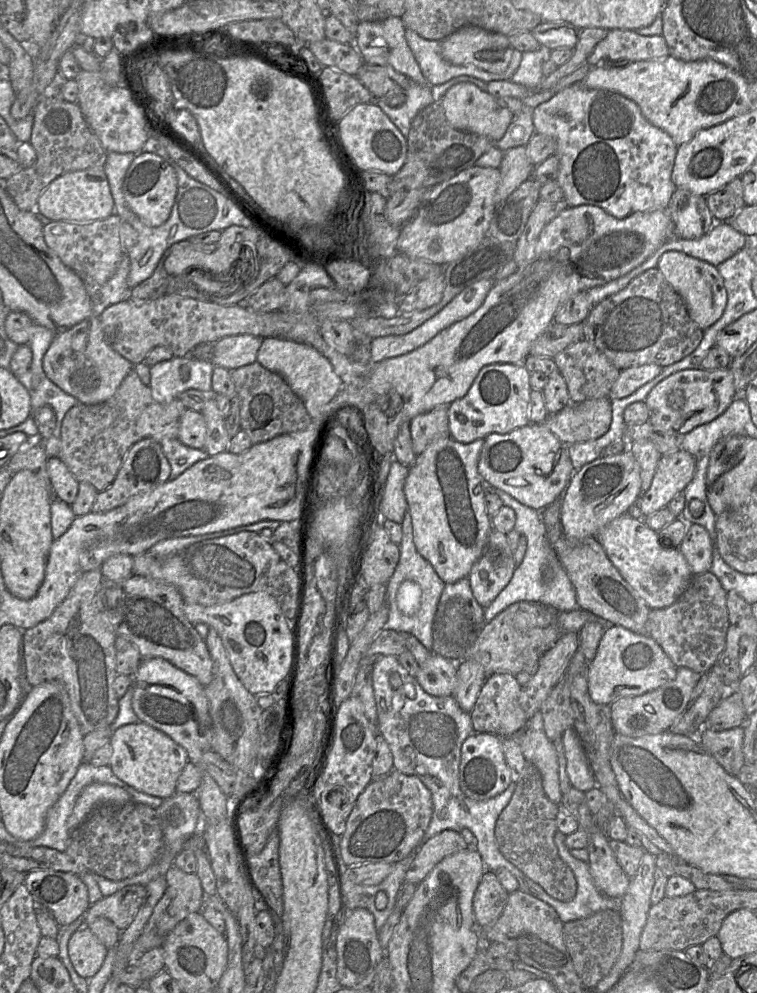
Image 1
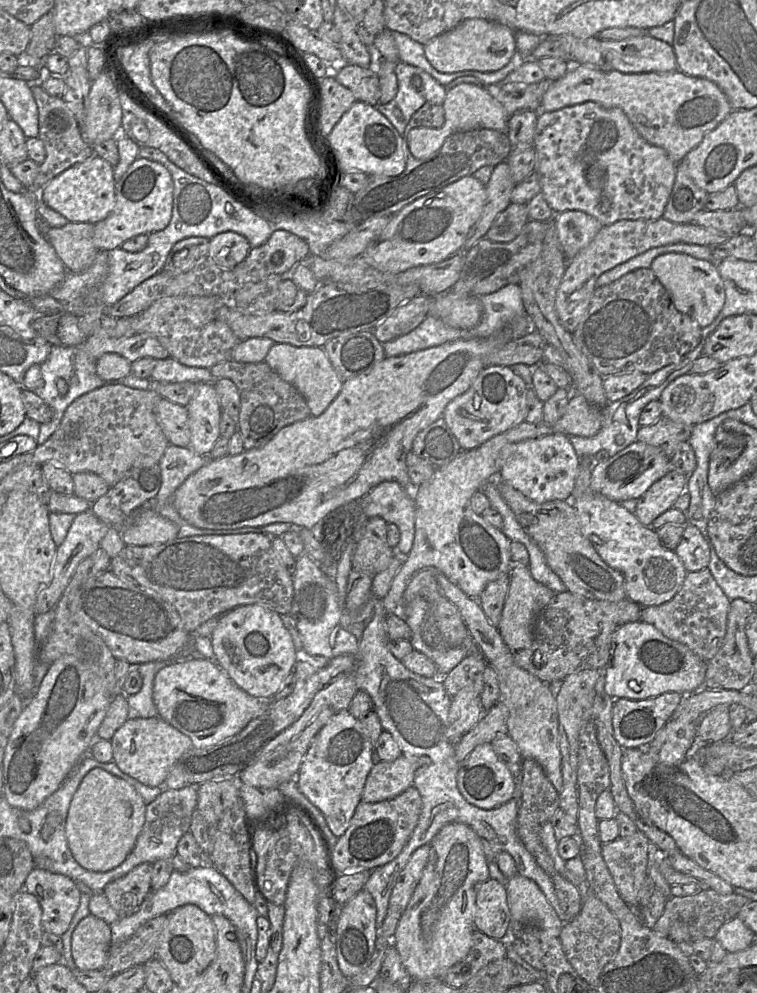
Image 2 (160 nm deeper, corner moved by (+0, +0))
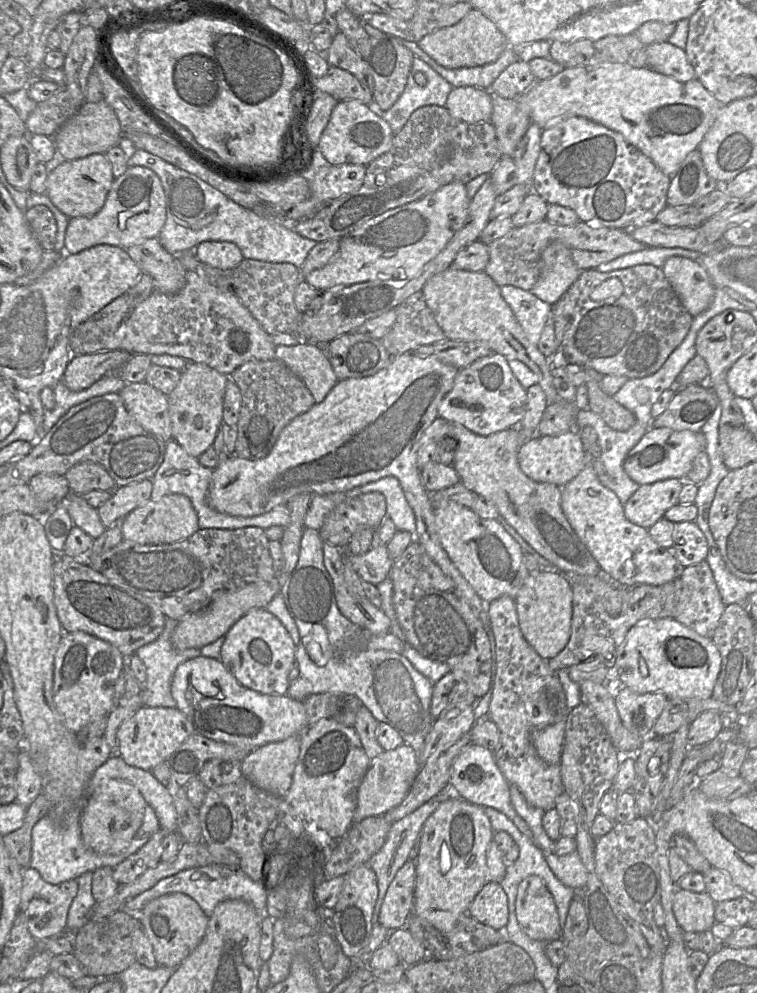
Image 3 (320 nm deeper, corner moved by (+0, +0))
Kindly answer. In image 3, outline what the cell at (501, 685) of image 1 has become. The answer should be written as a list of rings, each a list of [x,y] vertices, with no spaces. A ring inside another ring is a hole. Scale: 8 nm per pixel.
[[[417,540],[411,542],[403,554],[393,561],[389,578],[393,583],[394,608],[406,641],[423,656],[448,665],[450,672],[467,682],[477,699],[483,697],[491,681],[490,643],[483,622],[463,599],[451,578],[444,574]]]

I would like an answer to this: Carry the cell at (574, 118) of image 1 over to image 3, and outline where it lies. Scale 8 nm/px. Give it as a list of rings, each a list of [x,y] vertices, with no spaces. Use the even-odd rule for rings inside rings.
[[[571,116],[542,129],[540,152],[530,188],[547,204],[558,204],[572,209],[579,221],[590,226],[630,230],[654,221],[667,205],[666,195],[670,179],[671,177],[665,175],[651,159],[629,144],[620,133],[583,117]]]

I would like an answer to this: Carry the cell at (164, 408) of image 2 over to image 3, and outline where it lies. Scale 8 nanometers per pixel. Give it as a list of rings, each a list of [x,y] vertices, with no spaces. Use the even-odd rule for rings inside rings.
[[[145,381],[127,383],[118,393],[128,413],[148,432],[164,442],[172,440],[167,396]]]

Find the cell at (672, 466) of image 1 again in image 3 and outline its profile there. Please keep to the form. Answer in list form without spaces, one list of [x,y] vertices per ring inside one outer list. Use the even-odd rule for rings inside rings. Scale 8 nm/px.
[[[670,478],[656,481],[651,484],[640,485],[636,492],[624,504],[624,514],[631,523],[649,529],[657,521],[664,517],[665,512],[678,504],[679,494],[681,492],[683,480]]]

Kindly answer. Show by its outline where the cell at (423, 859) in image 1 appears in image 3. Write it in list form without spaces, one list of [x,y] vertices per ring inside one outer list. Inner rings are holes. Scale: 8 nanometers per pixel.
[[[408,860],[397,872],[382,903],[379,923],[389,931],[402,928],[413,913],[416,863]]]

